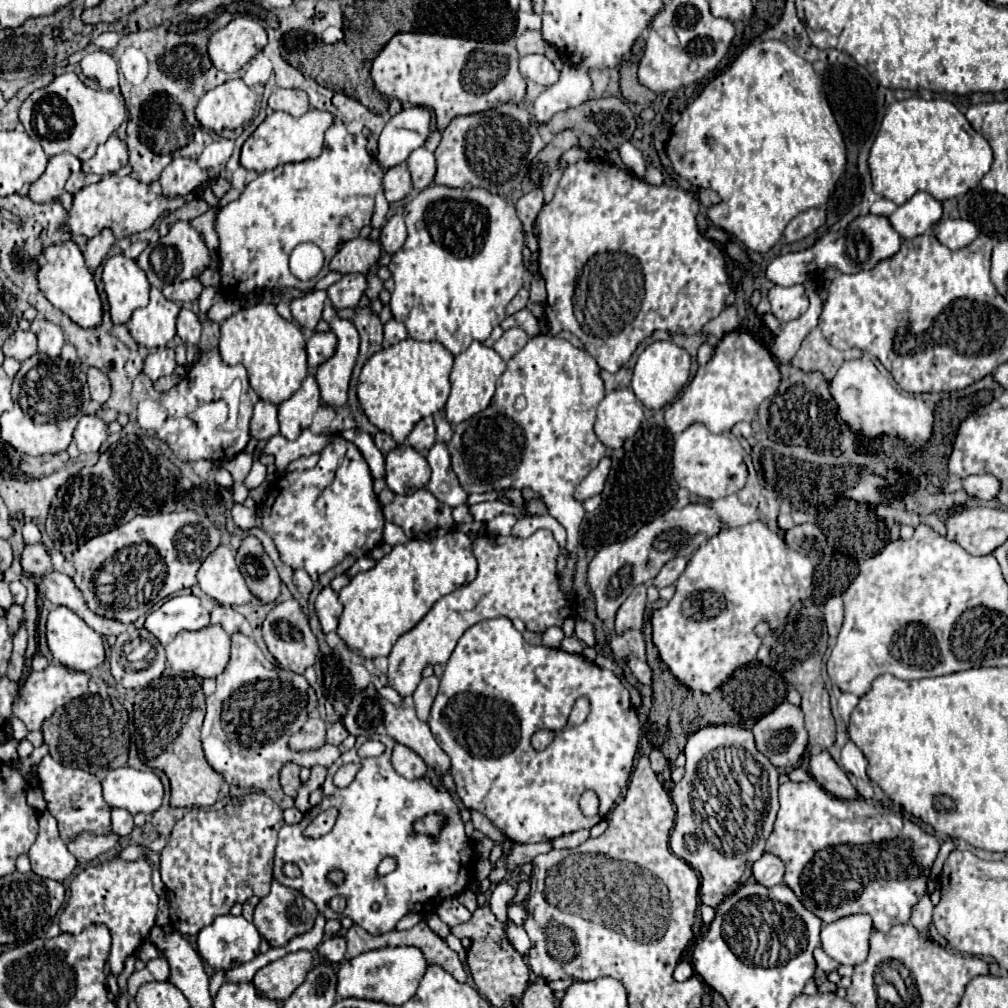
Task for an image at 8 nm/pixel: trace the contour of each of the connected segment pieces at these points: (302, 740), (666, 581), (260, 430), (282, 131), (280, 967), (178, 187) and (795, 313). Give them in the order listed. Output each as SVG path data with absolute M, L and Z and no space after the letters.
M312 714L306 724L290 736L288 746L292 750L312 750L312 748L320 748L324 744L324 736L326 736L326 724L318 714Z
M674 558L674 560L670 560L668 564L664 564L664 568L660 570L660 574L654 578L656 588L672 586L672 584L682 576L682 572L686 570L686 564L688 564L686 558Z
M258 400L254 406L254 416L250 420L250 434L256 440L268 440L278 434L278 408L272 402Z
M312 108L306 114L302 114L300 118L294 118L286 112L272 112L272 114L266 116L266 120L244 142L240 164L246 170L266 172L266 170L274 170L280 164L314 160L322 152L324 132L330 128L332 122L334 122L334 116L328 110Z
M298 950L260 968L252 982L264 996L286 1000L306 980L310 970L312 954L308 950Z
M174 158L160 174L162 194L166 198L186 196L210 180L206 168L200 168L192 158Z
M794 284L788 288L772 286L768 292L768 300L772 304L772 314L780 322L796 320L800 314L808 310L808 296L802 284Z

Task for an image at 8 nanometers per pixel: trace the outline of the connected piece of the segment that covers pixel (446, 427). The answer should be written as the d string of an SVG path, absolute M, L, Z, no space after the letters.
M444 410L434 416L434 424L436 424L436 430L438 430L438 440L448 442L448 440L452 438L452 426L450 426L450 422L446 420Z

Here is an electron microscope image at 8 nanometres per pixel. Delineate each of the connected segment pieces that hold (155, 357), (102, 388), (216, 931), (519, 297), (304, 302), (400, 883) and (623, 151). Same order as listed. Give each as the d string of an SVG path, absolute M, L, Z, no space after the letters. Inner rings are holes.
M158 348L154 352L150 352L150 356L146 358L144 364L144 374L156 382L160 376L170 376L172 370L177 366L174 362L174 352L170 348Z
M98 368L88 370L88 386L94 402L104 404L110 398L110 380Z
M218 916L198 934L198 952L216 970L228 970L232 962L250 962L258 946L260 934L244 916Z
M520 288L518 294L512 298L512 302L508 304L506 314L512 316L512 314L516 314L518 310L522 310L522 308L526 308L526 306L528 306L528 290L526 290L526 288Z
M318 290L318 292L310 292L306 294L306 298L298 298L290 302L290 310L292 310L292 318L298 326L302 326L302 330L306 332L314 332L316 324L322 320L322 306L326 300L326 292Z
M358 736L356 746L340 754L340 758L328 768L328 776L322 786L322 802L310 808L298 824L282 826L274 856L274 878L280 884L294 888L310 898L326 920L342 920L346 916L370 934L384 934L394 930L396 922L402 916L418 910L418 904L422 910L434 910L444 898L452 898L464 892L474 876L474 862L464 862L464 852L474 850L474 842L464 832L464 822L460 818L458 804L452 792L434 788L424 778L406 780L404 776L400 776L390 764L392 746L394 740L390 736ZM366 740L380 740L386 746L384 754L378 758L360 758L358 748ZM348 762L358 762L360 770L350 786L338 788L334 786L332 776L342 764ZM330 806L338 810L334 828L322 838L304 838L302 830L308 826L308 822ZM432 812L444 814L446 822L440 830L440 836L418 834L414 830L414 824ZM386 856L396 858L396 870L382 878L376 878L376 866ZM286 862L296 864L300 868L300 876L286 878L282 874L282 866ZM332 868L344 870L344 884L332 886L326 880L326 874ZM336 894L346 898L346 908L342 914L334 914L328 904L330 898Z
M624 142L618 152L620 152L620 158L626 164L628 172L632 176L636 176L636 178L642 178L644 176L644 170L646 170L646 162L644 162L642 152L632 142Z

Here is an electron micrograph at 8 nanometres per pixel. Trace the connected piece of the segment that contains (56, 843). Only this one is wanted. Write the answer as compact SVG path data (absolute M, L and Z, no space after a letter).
M42 812L40 816L40 832L28 852L28 858L34 874L56 882L66 880L78 864L60 838L56 818L50 812Z

